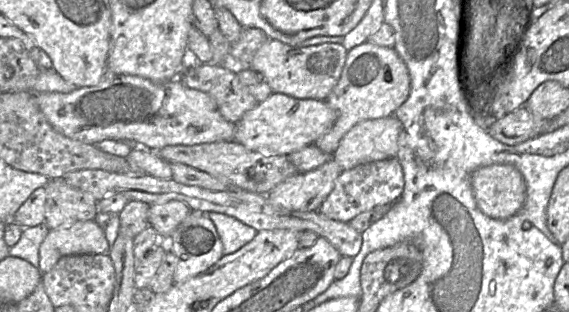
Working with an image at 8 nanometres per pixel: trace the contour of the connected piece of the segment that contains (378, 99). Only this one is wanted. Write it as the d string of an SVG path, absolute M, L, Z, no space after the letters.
M369 41L354 47L348 51L340 79L325 100L337 113L337 119L331 130L317 139L314 145L333 155L341 139L356 124L393 115L409 93L410 75L394 48L380 47Z

